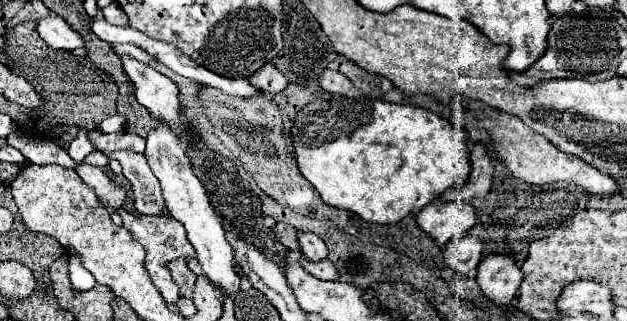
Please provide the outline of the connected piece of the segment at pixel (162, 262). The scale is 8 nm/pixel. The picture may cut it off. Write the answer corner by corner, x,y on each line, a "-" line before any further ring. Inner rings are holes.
121,209
119,215
123,217
123,227
127,231
131,231
131,235
145,247
145,267
151,275
151,281
157,285
157,289
161,291
163,299
169,305
175,305
179,301
179,285
173,281
171,271
169,271
169,263
175,259
195,259
195,249
191,247
187,235
185,235
185,227
165,215
141,215
141,213
131,213
127,209

